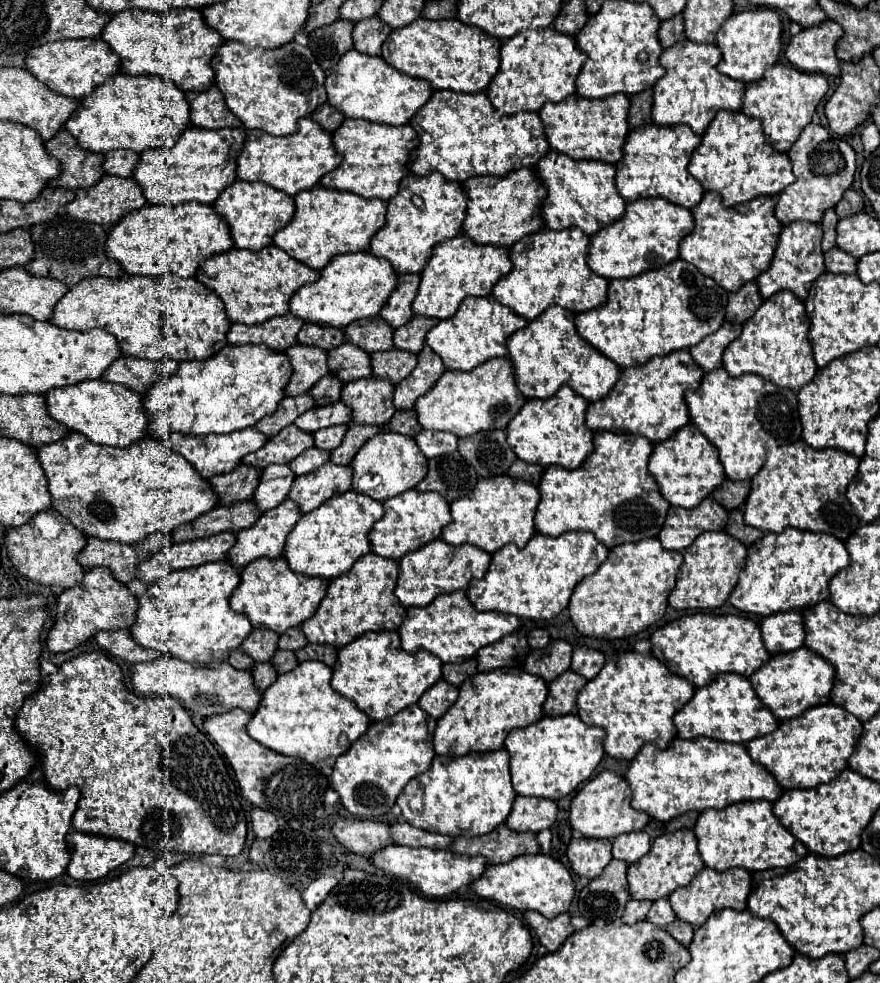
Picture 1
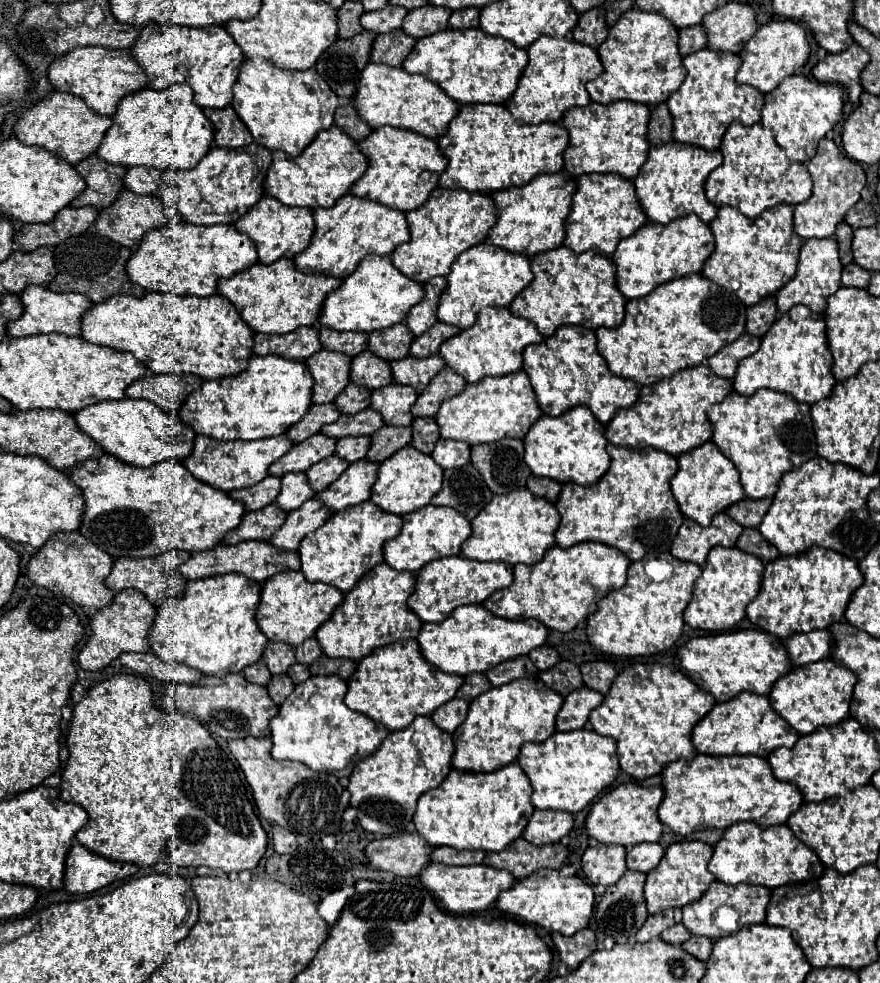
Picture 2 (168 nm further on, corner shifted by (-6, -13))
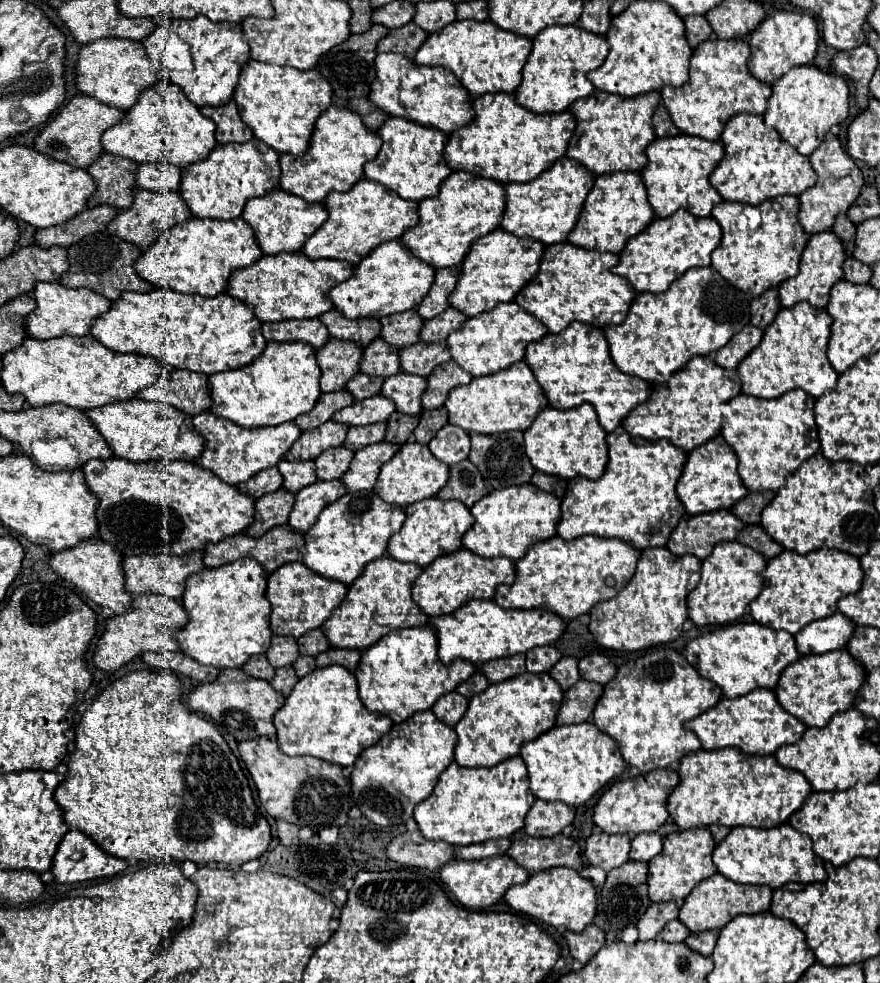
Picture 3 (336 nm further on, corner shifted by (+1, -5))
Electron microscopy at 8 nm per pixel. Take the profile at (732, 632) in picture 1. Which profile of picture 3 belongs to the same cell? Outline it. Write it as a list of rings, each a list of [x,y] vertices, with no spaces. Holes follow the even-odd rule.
[[[738,622],[720,626],[706,632],[686,646],[686,660],[696,668],[696,672],[720,686],[726,698],[736,698],[754,688],[774,688],[782,668],[798,660],[798,650],[794,636],[790,632],[778,632],[756,622]]]

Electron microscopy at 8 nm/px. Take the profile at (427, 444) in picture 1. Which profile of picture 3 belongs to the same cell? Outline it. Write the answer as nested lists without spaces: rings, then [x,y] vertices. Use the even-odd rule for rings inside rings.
[[[446,424],[444,428],[440,428],[438,430],[438,434],[430,440],[430,444],[428,444],[428,448],[430,448],[430,452],[438,458],[438,460],[442,460],[444,464],[454,464],[454,462],[462,462],[464,458],[468,458],[468,452],[470,452],[470,438],[468,438],[468,434],[460,428],[460,444],[458,446],[450,446],[448,442],[446,442],[446,436],[450,434],[450,432],[454,432],[456,428],[452,426],[452,424]]]

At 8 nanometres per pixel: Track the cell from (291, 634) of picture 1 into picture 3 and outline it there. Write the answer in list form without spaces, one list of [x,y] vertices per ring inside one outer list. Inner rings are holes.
[[[312,630],[308,632],[306,636],[302,636],[298,640],[298,646],[300,646],[300,654],[310,654],[310,656],[316,656],[318,652],[326,652],[330,648],[326,636],[322,634],[322,630]]]

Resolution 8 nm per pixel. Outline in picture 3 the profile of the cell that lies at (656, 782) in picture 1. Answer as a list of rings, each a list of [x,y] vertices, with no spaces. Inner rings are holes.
[[[738,748],[690,752],[680,760],[678,774],[680,784],[668,796],[666,808],[682,830],[710,824],[772,828],[784,824],[812,792],[800,772],[782,768],[772,754],[744,754]]]

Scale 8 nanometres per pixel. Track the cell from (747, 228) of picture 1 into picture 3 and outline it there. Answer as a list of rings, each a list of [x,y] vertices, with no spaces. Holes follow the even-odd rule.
[[[778,196],[760,204],[762,224],[756,230],[750,230],[746,216],[742,214],[742,204],[738,202],[720,202],[712,210],[712,218],[722,228],[722,240],[712,252],[712,268],[730,284],[738,286],[750,296],[760,296],[766,288],[776,288],[780,282],[798,274],[798,260],[802,248],[806,246],[808,234],[798,224],[798,198],[796,196]]]

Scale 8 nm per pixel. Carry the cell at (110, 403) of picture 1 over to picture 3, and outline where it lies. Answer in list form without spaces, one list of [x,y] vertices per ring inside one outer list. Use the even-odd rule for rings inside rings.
[[[132,398],[126,402],[112,402],[106,406],[86,410],[86,416],[96,426],[96,430],[106,438],[112,452],[118,458],[126,458],[130,462],[150,462],[150,460],[192,462],[194,456],[202,452],[202,436],[194,432],[194,426],[190,424],[192,416],[162,402]]]

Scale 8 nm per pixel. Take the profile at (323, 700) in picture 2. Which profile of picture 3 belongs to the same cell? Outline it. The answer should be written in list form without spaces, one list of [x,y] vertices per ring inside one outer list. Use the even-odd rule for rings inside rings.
[[[344,666],[316,668],[300,678],[286,698],[286,702],[274,714],[276,742],[288,756],[314,756],[330,764],[352,766],[358,754],[376,744],[392,726],[392,720],[384,714],[372,714],[358,698],[356,678]]]

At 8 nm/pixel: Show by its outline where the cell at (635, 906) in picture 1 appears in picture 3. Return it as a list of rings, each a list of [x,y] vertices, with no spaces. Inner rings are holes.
[[[660,902],[660,904],[652,904],[644,916],[638,920],[636,928],[640,932],[640,940],[652,940],[656,938],[664,924],[678,918],[678,906],[676,902]]]

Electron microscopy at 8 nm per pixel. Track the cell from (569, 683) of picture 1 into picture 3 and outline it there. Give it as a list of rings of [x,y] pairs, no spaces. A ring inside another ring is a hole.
[[[578,680],[574,688],[568,688],[564,692],[564,700],[558,710],[556,724],[578,724],[586,722],[594,710],[596,700],[602,694],[602,686],[588,680]]]

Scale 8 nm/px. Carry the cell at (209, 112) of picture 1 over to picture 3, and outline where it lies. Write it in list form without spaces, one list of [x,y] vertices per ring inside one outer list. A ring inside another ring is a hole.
[[[228,102],[226,106],[218,106],[218,108],[204,106],[200,108],[200,112],[216,122],[216,140],[220,144],[252,140],[252,130],[240,120],[240,114],[234,102]]]

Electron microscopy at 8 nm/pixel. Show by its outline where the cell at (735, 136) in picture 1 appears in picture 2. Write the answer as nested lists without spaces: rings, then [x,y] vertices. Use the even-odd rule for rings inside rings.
[[[733,122],[723,136],[721,154],[723,164],[709,174],[705,184],[707,198],[715,206],[733,206],[747,218],[757,218],[763,210],[777,204],[801,204],[813,192],[813,182],[805,164],[789,160],[785,150],[773,140],[773,134],[761,124],[745,126]]]

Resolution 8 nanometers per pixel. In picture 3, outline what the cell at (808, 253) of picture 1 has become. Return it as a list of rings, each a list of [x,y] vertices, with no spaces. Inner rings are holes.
[[[820,232],[820,234],[812,234],[802,258],[800,258],[800,272],[794,278],[788,278],[786,282],[782,282],[778,286],[778,294],[780,294],[780,304],[782,306],[794,306],[802,300],[810,302],[812,306],[818,308],[826,308],[828,298],[830,298],[830,288],[834,282],[838,282],[842,278],[842,262],[844,262],[844,246],[838,240],[838,236],[834,232]]]

